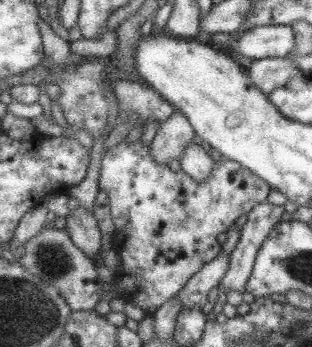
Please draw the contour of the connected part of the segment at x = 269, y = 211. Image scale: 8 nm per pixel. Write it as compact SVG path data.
M267 199L258 202L246 214L246 222L239 230L236 245L230 251L229 266L220 283L225 291L245 291L244 286L250 275L255 255L262 242L277 225L282 215L282 207L270 203Z

